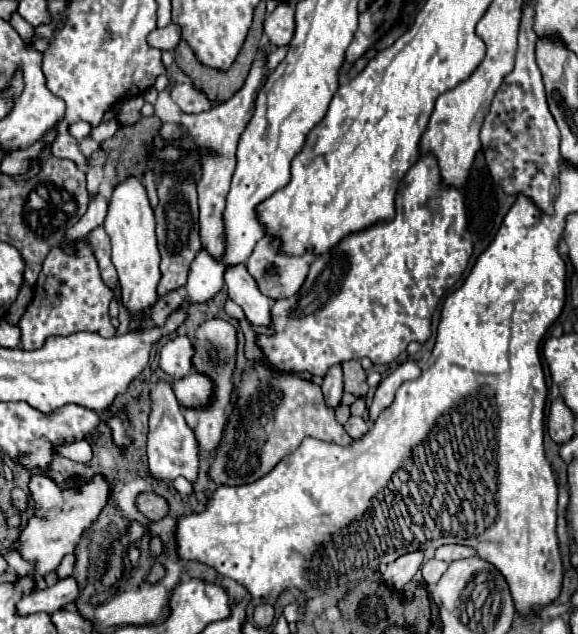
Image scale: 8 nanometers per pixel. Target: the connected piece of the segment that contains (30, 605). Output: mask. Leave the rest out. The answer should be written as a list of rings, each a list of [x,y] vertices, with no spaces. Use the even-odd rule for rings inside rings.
[[[70,576],[66,580],[58,580],[54,586],[48,586],[46,590],[34,590],[22,596],[16,604],[16,614],[18,616],[28,616],[36,612],[52,614],[60,610],[64,604],[74,602],[76,598],[78,598],[78,584]]]

